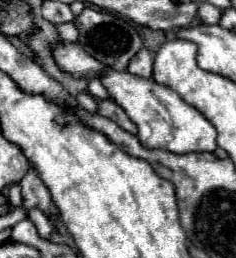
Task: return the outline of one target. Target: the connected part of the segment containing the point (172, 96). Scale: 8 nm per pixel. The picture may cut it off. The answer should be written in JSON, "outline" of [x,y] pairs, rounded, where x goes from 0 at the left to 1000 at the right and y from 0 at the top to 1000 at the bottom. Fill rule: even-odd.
{"outline":[[[445,260],[445,291],[428,291],[428,322],[462,353],[479,391],[513,407],[538,453],[581,484],[589,500],[581,523],[606,570],[708,578],[725,593],[903,585],[919,570],[911,492],[826,415],[784,399],[725,337],[674,329],[648,298],[597,306],[581,291],[547,291],[538,275]]]}

